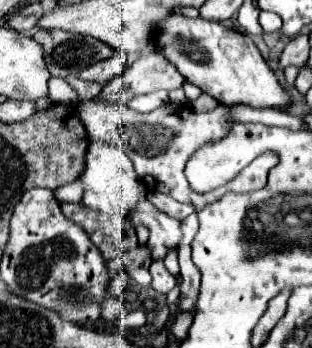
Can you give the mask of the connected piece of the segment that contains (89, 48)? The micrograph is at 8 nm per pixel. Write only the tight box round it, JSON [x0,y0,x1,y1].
[33,28,115,76]

